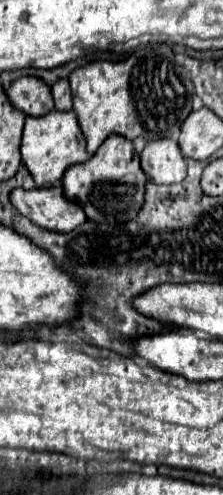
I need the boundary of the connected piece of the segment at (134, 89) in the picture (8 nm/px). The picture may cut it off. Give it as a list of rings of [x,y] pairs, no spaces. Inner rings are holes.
[[[144,45],[124,61],[90,61],[76,67],[68,81],[90,155],[110,133],[128,139],[142,135],[146,141],[160,137],[178,139],[180,125],[192,111],[192,83],[182,77],[182,69],[174,67],[174,51],[168,45]]]

